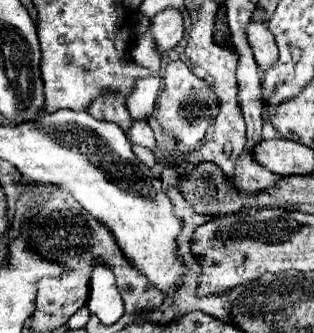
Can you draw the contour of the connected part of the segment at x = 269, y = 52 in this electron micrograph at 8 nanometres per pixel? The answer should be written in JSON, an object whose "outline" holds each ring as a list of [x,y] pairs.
{"outline":[[[251,20],[247,24],[247,42],[261,70],[267,70],[273,64],[273,60],[277,60],[277,46],[273,40],[273,34],[263,22]]]}

